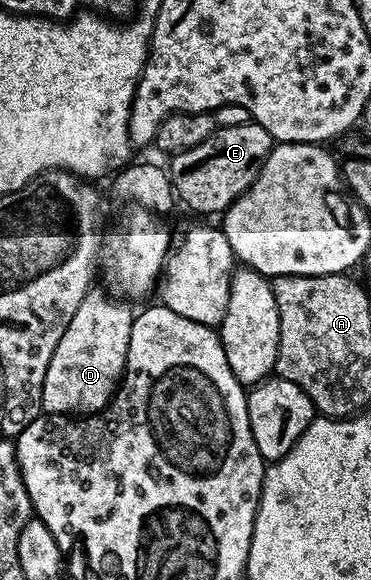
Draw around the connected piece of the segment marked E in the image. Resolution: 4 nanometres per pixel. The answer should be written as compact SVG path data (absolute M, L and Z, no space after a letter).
M249 120L241 126L221 126L202 144L194 144L181 154L171 155L172 166L167 167L175 197L180 198L196 214L223 215L254 184L266 156L272 151L274 140L266 128Z

